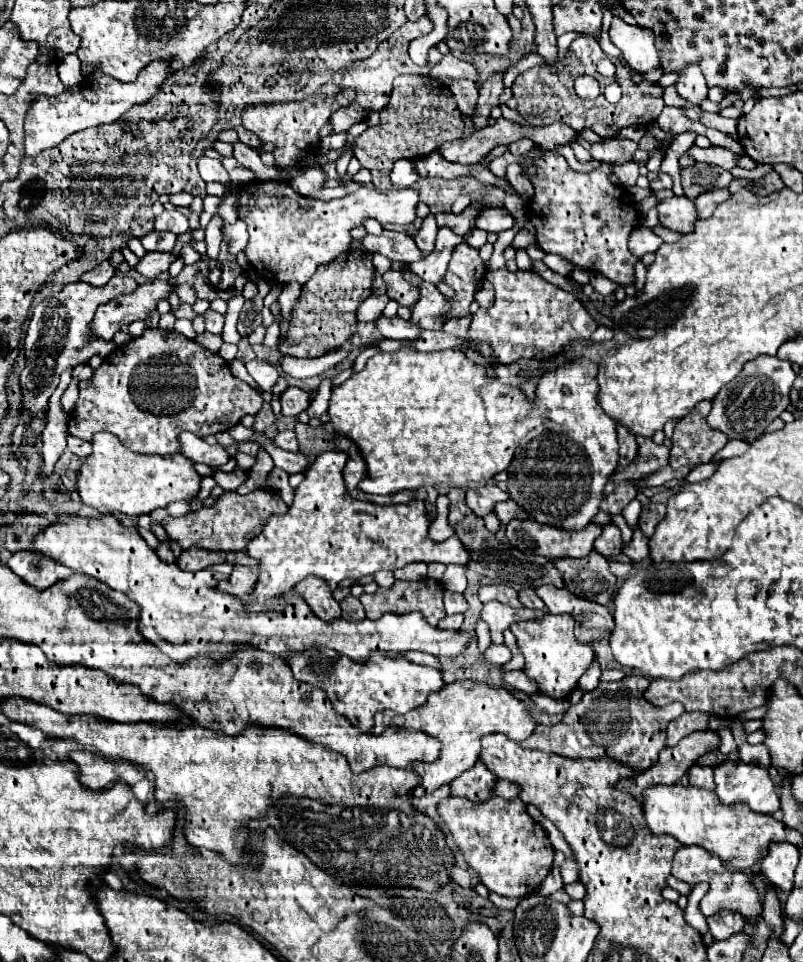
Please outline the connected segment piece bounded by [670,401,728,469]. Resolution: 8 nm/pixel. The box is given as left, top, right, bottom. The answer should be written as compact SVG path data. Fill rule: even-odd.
M702 401L692 409L688 417L682 417L680 423L674 427L672 435L672 449L670 449L670 467L680 469L684 465L698 467L702 463L708 463L714 453L718 453L728 437L724 433L714 433L714 429L708 427L706 417L710 411L710 403Z

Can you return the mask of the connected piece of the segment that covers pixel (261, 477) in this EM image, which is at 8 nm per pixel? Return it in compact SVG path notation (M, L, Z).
M260 449L256 465L250 469L246 481L235 492L245 495L260 488L265 483L269 472L273 469L273 465L270 455L264 449Z

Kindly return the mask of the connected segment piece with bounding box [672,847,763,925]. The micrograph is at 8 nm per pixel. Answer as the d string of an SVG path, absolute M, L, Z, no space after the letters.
M682 847L682 849L678 849L676 855L674 855L674 863L672 863L672 875L676 879L688 883L690 887L694 887L698 883L708 883L710 885L708 893L700 901L700 911L706 917L716 915L722 909L728 909L728 911L738 911L746 919L746 923L750 923L750 925L758 923L763 908L752 879L742 871L726 869L718 857L710 857L708 853L704 853L704 849L698 849L698 847Z

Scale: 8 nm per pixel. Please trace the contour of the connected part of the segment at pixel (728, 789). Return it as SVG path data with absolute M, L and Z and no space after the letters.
M720 763L714 767L716 793L722 803L746 803L758 813L776 813L780 797L764 767L758 763Z

